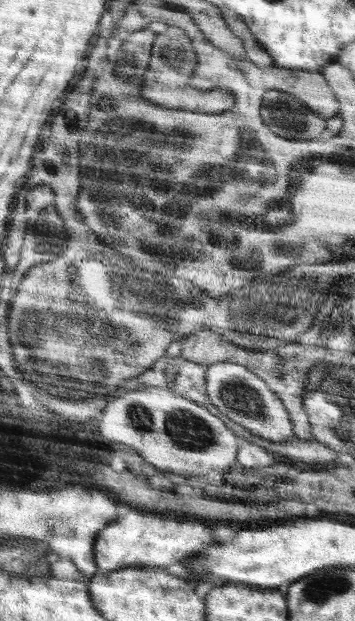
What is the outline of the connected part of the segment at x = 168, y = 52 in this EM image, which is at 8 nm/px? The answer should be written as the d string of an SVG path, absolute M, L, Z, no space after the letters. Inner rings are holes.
M167 26L163 36L155 40L155 56L151 58L151 68L149 74L143 78L143 96L151 100L155 106L163 108L179 108L179 110L195 110L195 112L225 112L234 105L234 96L224 88L217 90L195 90L191 88L189 78L193 76L193 62L195 62L195 52L191 50L191 42L185 36L185 32L177 26Z

